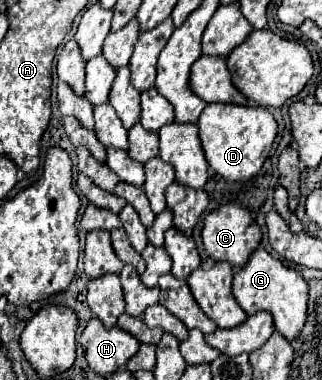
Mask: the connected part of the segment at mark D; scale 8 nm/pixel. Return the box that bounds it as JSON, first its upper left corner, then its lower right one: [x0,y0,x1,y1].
[198,103,276,181]

